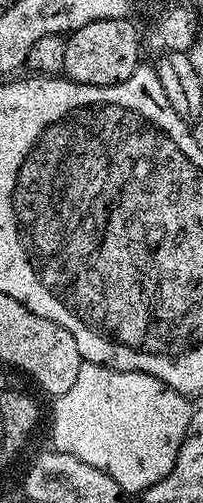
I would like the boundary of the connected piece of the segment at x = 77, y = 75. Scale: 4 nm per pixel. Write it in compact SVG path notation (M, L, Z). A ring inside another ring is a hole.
M130 18L120 20L96 20L92 24L84 24L84 28L75 30L66 38L64 50L64 74L71 82L79 82L85 86L111 86L120 84L132 76L132 72L140 65L138 58L138 30Z

